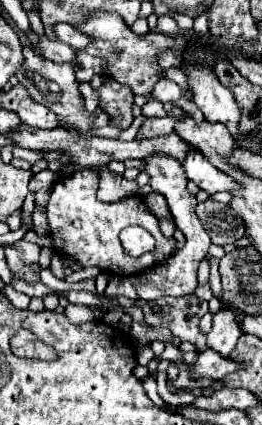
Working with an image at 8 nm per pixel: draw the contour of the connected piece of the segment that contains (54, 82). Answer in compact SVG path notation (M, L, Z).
M32 46L24 48L24 58L26 60L24 60L22 68L16 72L16 78L22 86L26 86L32 100L50 108L60 118L60 122L66 122L66 124L78 128L80 132L92 132L92 124L96 120L96 114L88 112L86 106L84 106L84 96L80 94L80 82L76 80L74 68L72 66L58 66L50 60L38 58L34 54Z

